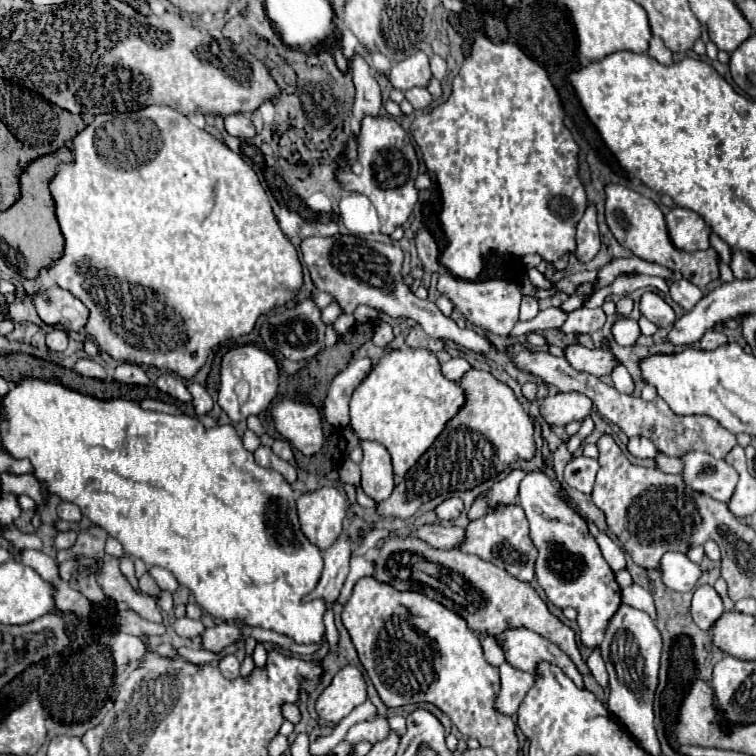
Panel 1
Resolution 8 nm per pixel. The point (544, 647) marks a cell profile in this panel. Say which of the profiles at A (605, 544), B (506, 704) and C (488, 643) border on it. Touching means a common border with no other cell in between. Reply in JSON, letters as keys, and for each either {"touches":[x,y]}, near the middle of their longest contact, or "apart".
{"A":"apart","B":{"touches":[519,668]},"C":{"touches":[502,647]}}

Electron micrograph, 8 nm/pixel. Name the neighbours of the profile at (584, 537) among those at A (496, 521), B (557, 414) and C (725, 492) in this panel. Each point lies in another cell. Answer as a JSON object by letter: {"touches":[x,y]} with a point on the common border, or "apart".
{"A":{"touches":[530,538]},"B":"apart","C":"apart"}

